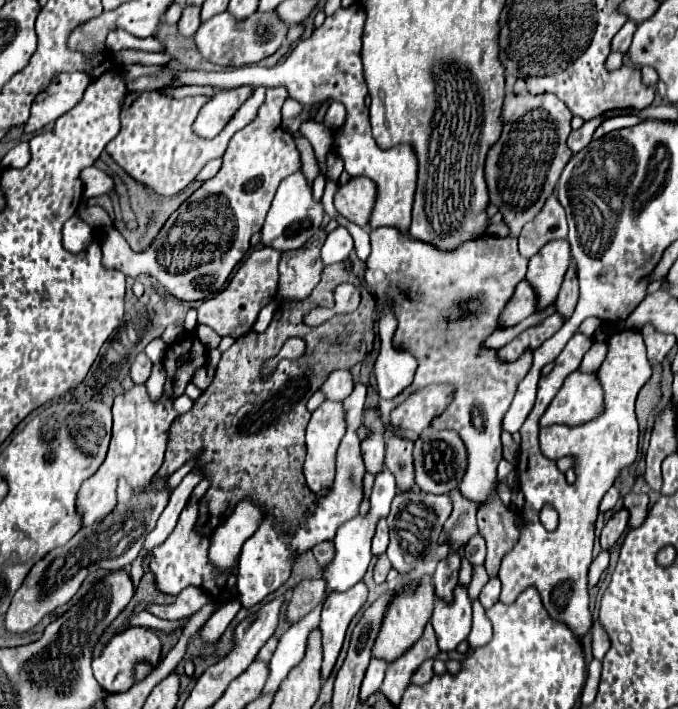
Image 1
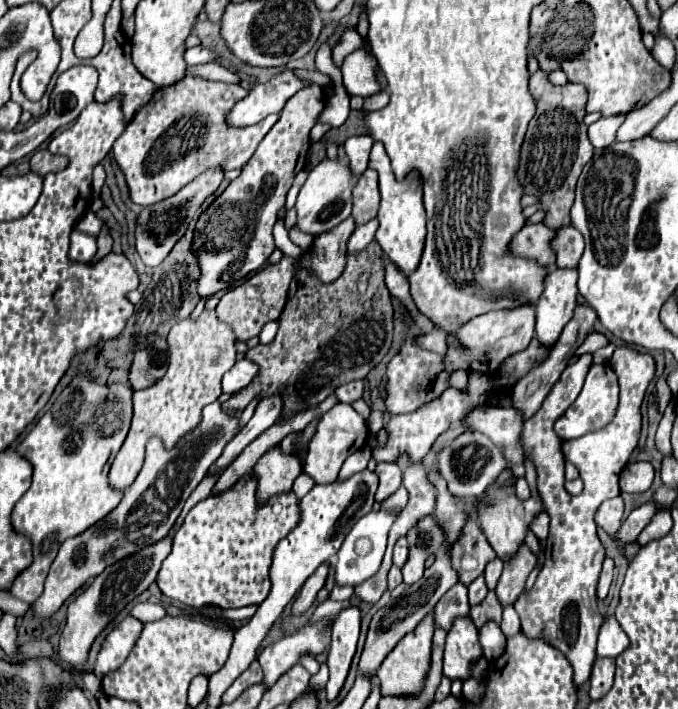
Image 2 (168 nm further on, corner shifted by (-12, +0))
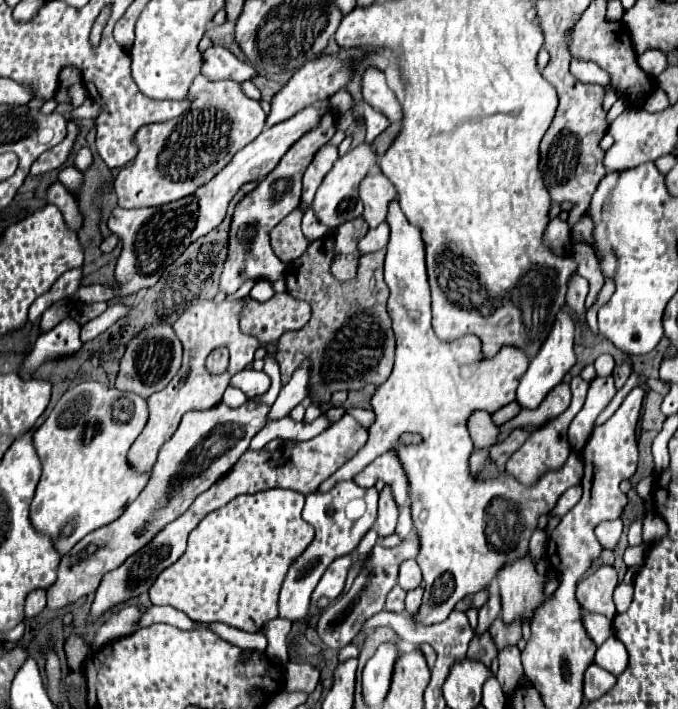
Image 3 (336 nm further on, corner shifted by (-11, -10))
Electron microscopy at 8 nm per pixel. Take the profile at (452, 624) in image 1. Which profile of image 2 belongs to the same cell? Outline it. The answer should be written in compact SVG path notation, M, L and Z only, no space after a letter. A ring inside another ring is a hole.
M470 617L456 619L446 637L444 649L444 677L450 681L470 679L472 665L482 657L478 631Z

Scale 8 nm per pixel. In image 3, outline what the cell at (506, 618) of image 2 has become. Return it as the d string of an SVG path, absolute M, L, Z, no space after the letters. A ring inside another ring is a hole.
M517 645L503 647L499 651L499 671L497 671L497 681L501 683L503 691L511 691L511 687L515 687L515 679L519 679L519 675L523 675L523 667L521 667Z

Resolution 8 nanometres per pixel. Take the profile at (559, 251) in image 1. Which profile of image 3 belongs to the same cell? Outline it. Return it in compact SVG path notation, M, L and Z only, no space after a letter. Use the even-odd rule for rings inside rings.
M561 307L557 317L555 317L555 323L547 335L547 339L543 341L539 353L535 355L535 359L531 359L529 363L529 369L525 371L525 375L521 377L521 383L519 383L519 389L517 389L517 401L521 403L521 407L529 407L529 409L535 409L543 399L545 395L557 385L561 383L563 375L573 367L575 363L575 353L573 353L573 339L575 339L575 321L571 317L571 313L567 311L567 307Z

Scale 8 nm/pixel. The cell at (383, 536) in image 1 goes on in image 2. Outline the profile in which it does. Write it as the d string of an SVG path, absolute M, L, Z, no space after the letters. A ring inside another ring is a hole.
M402 537L402 539L398 539L398 543L394 547L394 565L404 567L406 559L408 559L408 541Z

